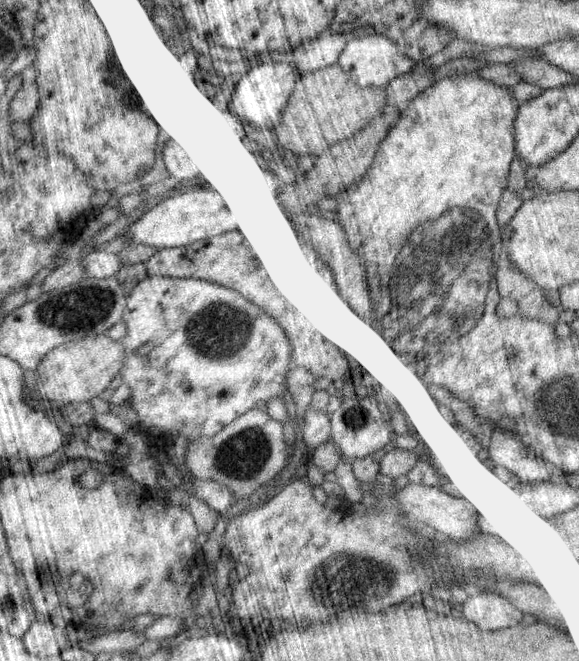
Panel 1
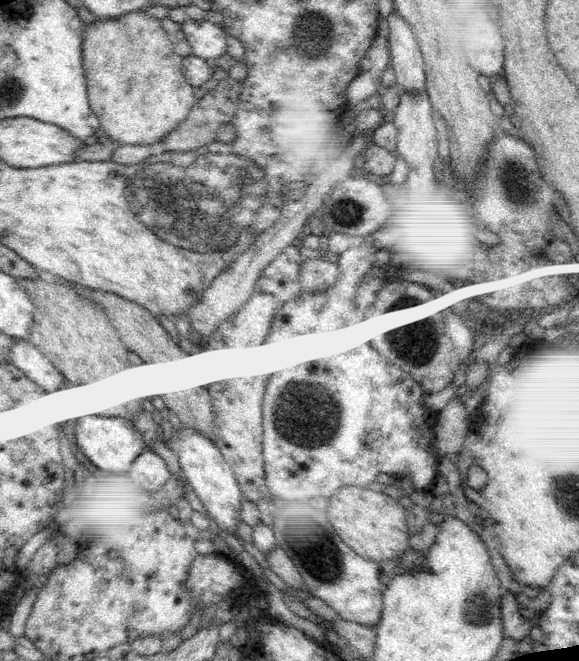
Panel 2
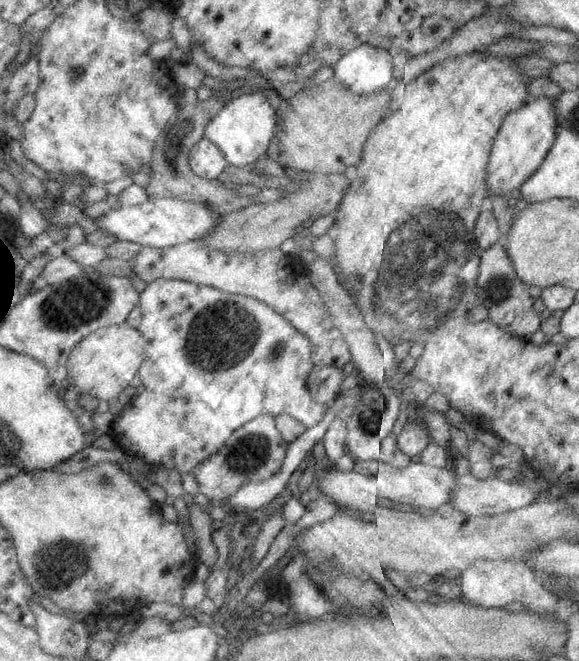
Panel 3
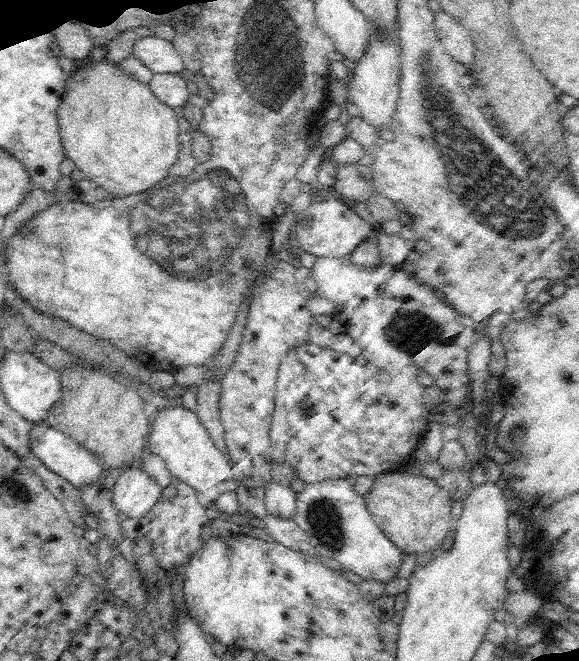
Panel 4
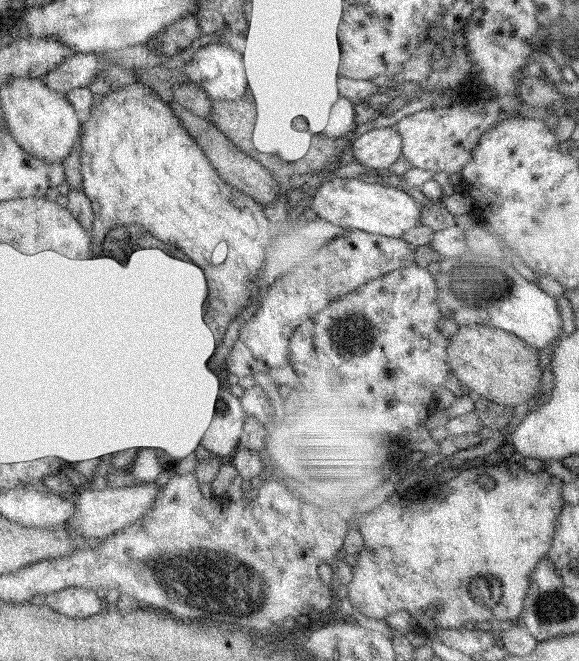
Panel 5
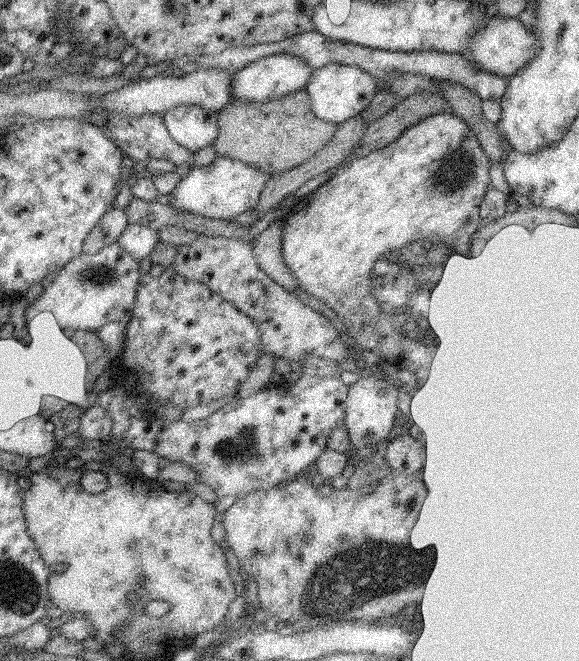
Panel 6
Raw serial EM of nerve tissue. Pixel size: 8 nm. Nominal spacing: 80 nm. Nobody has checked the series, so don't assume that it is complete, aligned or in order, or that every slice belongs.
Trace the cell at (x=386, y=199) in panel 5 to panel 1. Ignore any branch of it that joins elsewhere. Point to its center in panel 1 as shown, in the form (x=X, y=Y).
(x=200, y=213)

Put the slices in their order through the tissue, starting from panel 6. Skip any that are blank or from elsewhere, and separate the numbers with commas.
6, 4, 5, 1, 2, 3

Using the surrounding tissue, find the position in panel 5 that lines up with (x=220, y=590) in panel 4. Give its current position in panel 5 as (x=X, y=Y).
(x=510, y=152)

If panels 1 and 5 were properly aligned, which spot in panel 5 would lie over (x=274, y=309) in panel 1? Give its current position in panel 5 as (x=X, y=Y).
(x=296, y=308)

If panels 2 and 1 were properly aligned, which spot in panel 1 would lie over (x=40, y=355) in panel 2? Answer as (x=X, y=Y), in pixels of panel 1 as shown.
(x=325, y=63)

